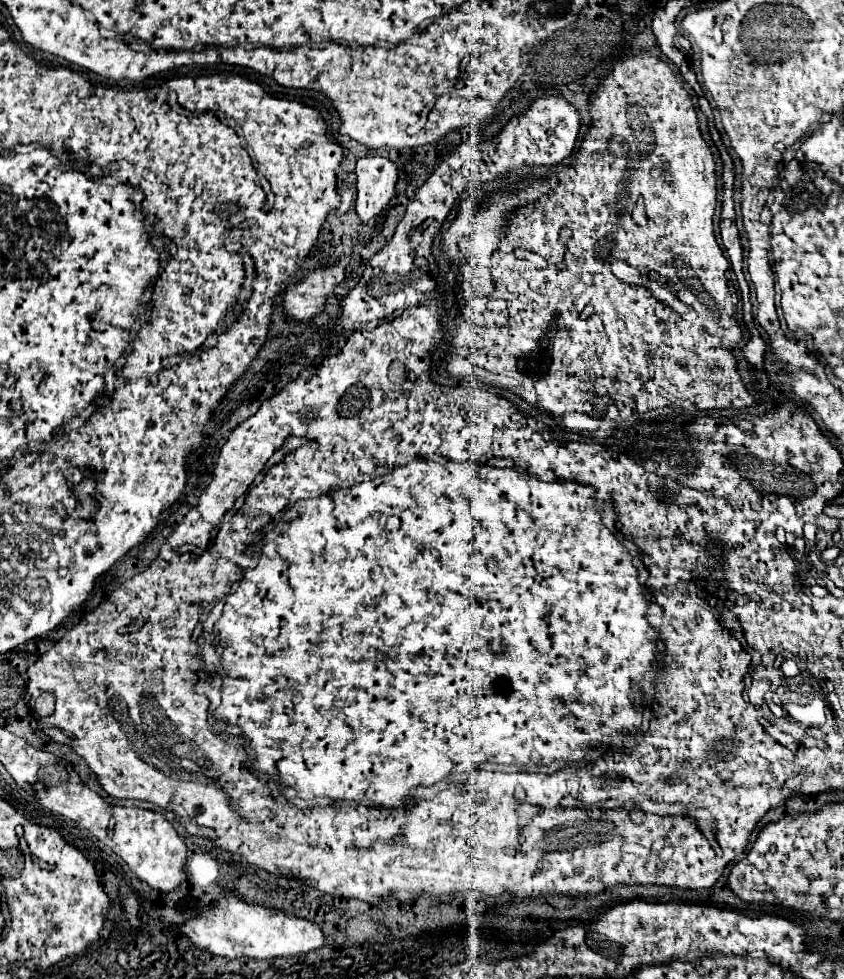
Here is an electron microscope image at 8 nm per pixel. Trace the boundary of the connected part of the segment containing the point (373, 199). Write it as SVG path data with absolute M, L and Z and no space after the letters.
M363 157L357 161L357 215L363 221L379 215L395 195L399 167L387 157Z

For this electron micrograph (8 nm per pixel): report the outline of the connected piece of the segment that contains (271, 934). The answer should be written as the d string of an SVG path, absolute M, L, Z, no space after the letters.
M227 893L221 901L207 911L205 915L187 921L181 931L191 939L191 943L203 951L209 951L227 959L277 959L277 957L295 957L303 953L311 953L315 949L325 947L325 935L319 925L301 917L283 915L277 911L269 911L261 905L247 905L235 893Z

